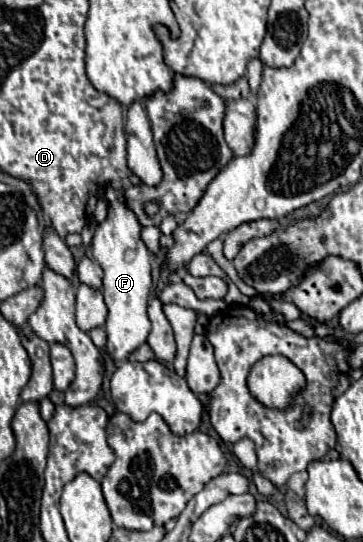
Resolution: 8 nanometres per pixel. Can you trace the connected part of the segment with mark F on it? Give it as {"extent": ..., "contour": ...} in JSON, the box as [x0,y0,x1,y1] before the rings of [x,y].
{"extent":[92,186,152,362],"contour":[[[108,186],[104,198],[110,202],[110,212],[108,218],[96,226],[94,236],[92,236],[92,254],[96,262],[104,270],[104,302],[108,306],[108,316],[106,316],[106,352],[114,362],[128,360],[128,356],[146,342],[146,336],[150,332],[150,320],[146,316],[146,306],[148,306],[148,296],[152,288],[152,276],[150,276],[150,252],[142,244],[140,238],[140,224],[126,208],[126,200],[122,200],[122,194],[118,188]]]}

